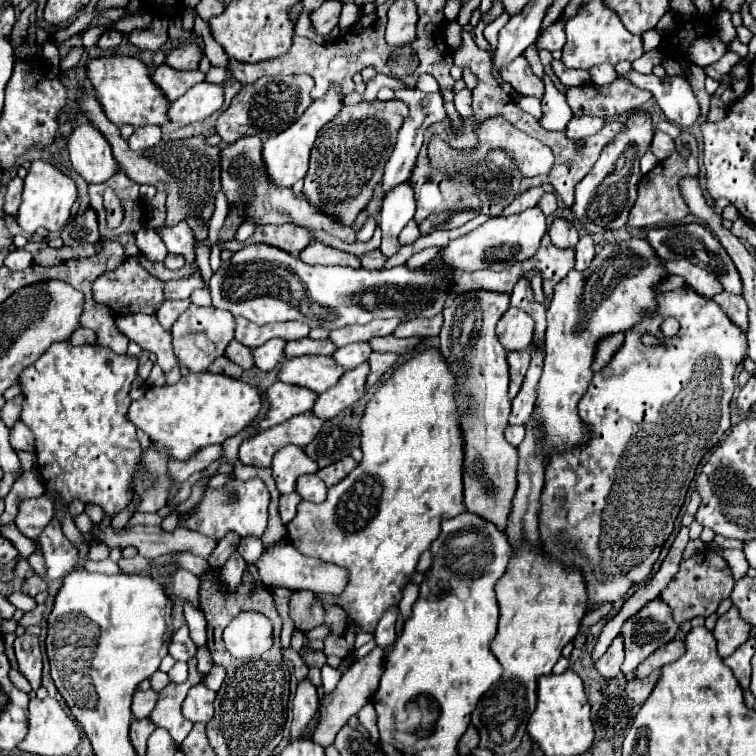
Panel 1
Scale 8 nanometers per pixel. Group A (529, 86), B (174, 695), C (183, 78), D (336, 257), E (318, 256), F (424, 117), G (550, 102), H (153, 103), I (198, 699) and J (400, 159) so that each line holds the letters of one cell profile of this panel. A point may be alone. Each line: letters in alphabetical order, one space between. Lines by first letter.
A
B
C
D E
F J
G
H
I

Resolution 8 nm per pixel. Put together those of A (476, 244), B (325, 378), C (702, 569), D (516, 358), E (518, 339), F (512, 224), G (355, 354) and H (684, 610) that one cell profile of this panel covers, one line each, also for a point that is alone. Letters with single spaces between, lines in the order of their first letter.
A F
B
C H
D
E
G

